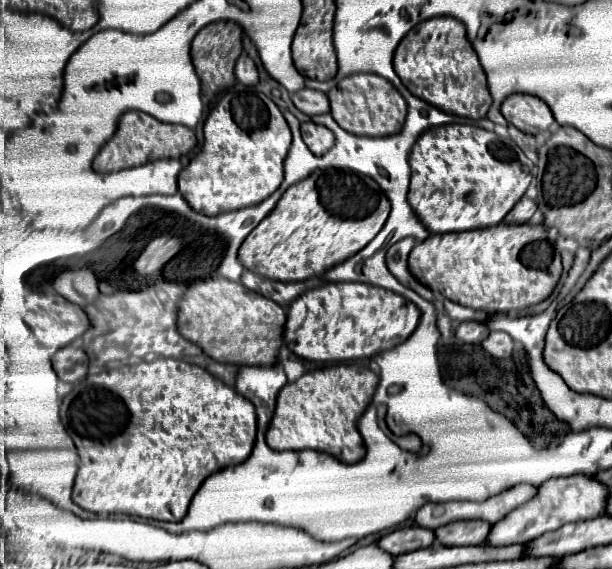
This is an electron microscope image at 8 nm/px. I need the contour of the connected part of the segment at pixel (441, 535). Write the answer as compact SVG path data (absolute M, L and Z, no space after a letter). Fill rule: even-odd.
M454 521L442 525L434 531L436 541L446 547L466 547L466 545L482 545L490 525L484 521Z

